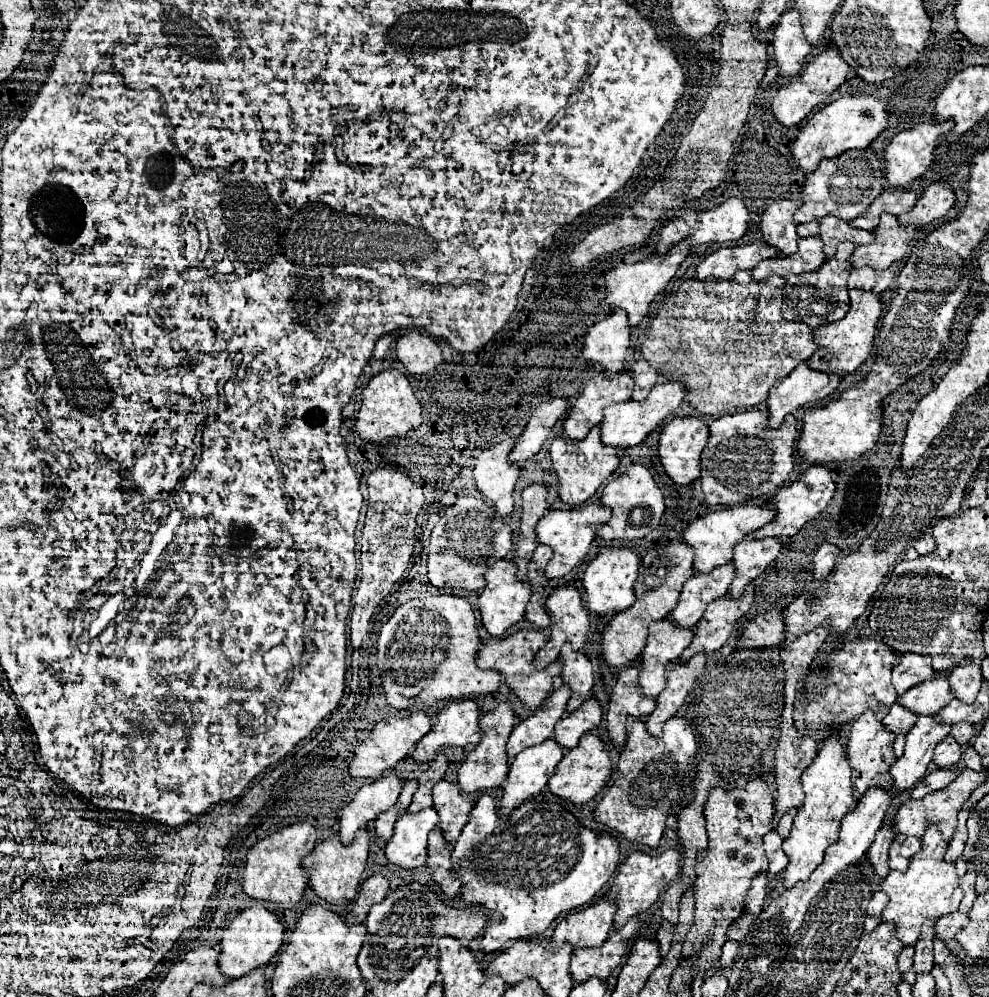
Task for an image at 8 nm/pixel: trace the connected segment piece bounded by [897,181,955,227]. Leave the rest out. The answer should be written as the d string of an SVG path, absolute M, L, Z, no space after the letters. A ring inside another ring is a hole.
M937 181L937 183L931 183L923 191L923 195L919 197L919 201L915 203L915 207L909 213L899 215L897 219L903 225L923 227L923 225L947 215L947 211L953 207L953 201L955 201L955 193L951 191L951 187L945 185L943 181Z

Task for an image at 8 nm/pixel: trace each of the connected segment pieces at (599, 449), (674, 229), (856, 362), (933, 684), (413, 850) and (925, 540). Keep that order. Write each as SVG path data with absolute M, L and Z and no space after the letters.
M593 427L583 441L573 441L567 437L557 437L551 447L551 463L559 479L559 499L567 505L581 505L589 497L595 495L595 491L601 487L603 481L607 481L613 471L619 467L619 451L615 447L601 445L599 439L599 427Z
M727 199L725 203L721 203L717 209L713 211L691 211L687 213L685 219L671 219L661 233L661 245L665 245L667 249L677 245L679 241L683 241L685 237L691 239L693 245L701 245L701 243L729 243L729 241L737 241L745 235L747 231L747 209L745 203L741 199Z
M851 289L849 295L851 295L851 309L847 311L847 315L841 321L821 325L813 333L819 349L807 361L807 365L811 369L821 369L821 371L829 371L829 373L837 373L839 377L845 377L845 375L853 373L869 357L869 353L873 349L875 329L877 329L877 321L881 317L883 305L879 301L879 295L875 295L871 291Z
M937 675L935 679L915 685L907 693L903 693L903 697L899 697L899 703L905 705L905 709L909 709L915 715L935 715L951 699L953 693L949 689L949 681Z
M433 807L421 813L405 813L393 827L393 837L385 845L385 857L401 869L417 869L427 859L427 837L439 823Z
M931 533L923 535L923 537L915 543L915 549L917 549L919 555L927 555L927 553L931 553L931 551L935 549L935 539L933 539L933 535L931 535Z

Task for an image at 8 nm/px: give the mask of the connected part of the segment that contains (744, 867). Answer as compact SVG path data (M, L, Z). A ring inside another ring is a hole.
M761 777L747 781L743 787L735 785L731 789L711 787L707 803L703 807L707 823L707 849L697 853L697 881L695 881L695 921L683 943L683 955L691 955L703 949L703 957L697 959L693 977L697 973L707 973L721 957L721 947L725 943L725 933L729 925L743 915L745 893L751 879L759 871L767 871L767 859L763 851L763 835L771 831L773 817L773 797L769 783Z

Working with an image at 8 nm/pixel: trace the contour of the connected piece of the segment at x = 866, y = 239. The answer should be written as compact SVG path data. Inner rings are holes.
M829 215L829 217L819 219L819 239L825 245L823 253L829 259L829 257L833 257L833 253L841 241L851 241L853 245L867 245L873 241L873 233L855 229L847 221L841 221L841 219Z

